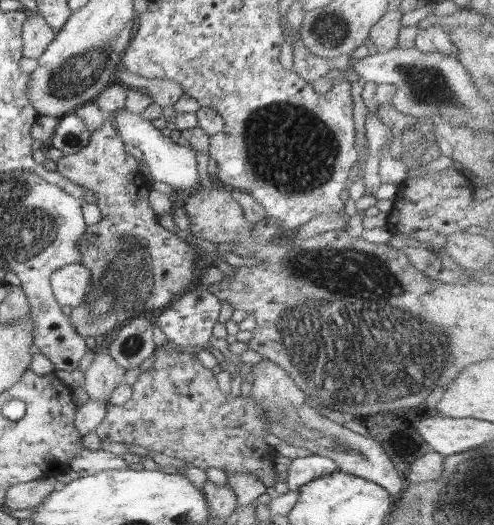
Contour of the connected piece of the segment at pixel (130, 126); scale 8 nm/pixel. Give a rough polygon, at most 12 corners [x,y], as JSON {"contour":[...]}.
{"contour":[[114,112],[124,144],[139,147],[152,181],[201,189],[197,150],[179,146],[152,121]]}

